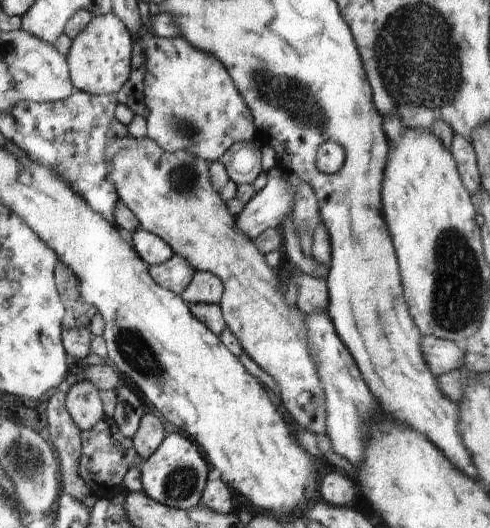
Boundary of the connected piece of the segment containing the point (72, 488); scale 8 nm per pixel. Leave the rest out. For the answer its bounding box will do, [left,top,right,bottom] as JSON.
[48,390,98,510]

